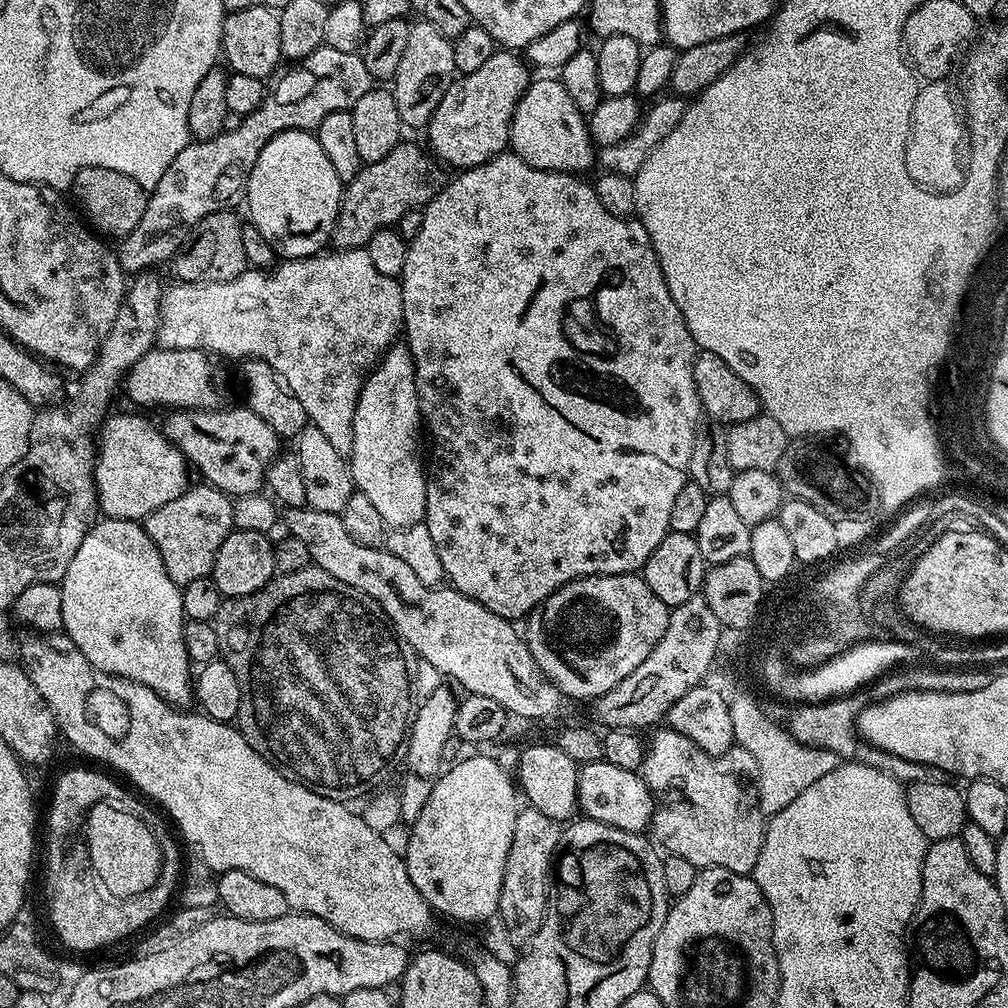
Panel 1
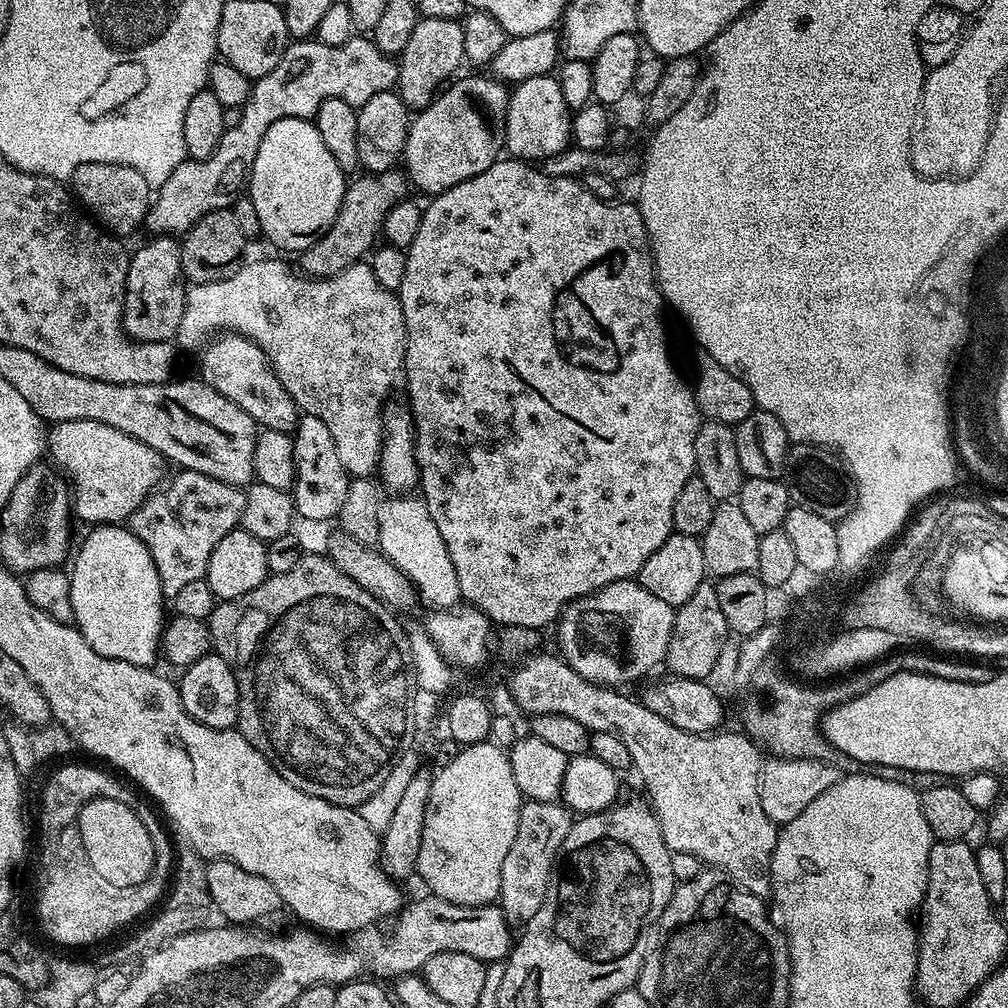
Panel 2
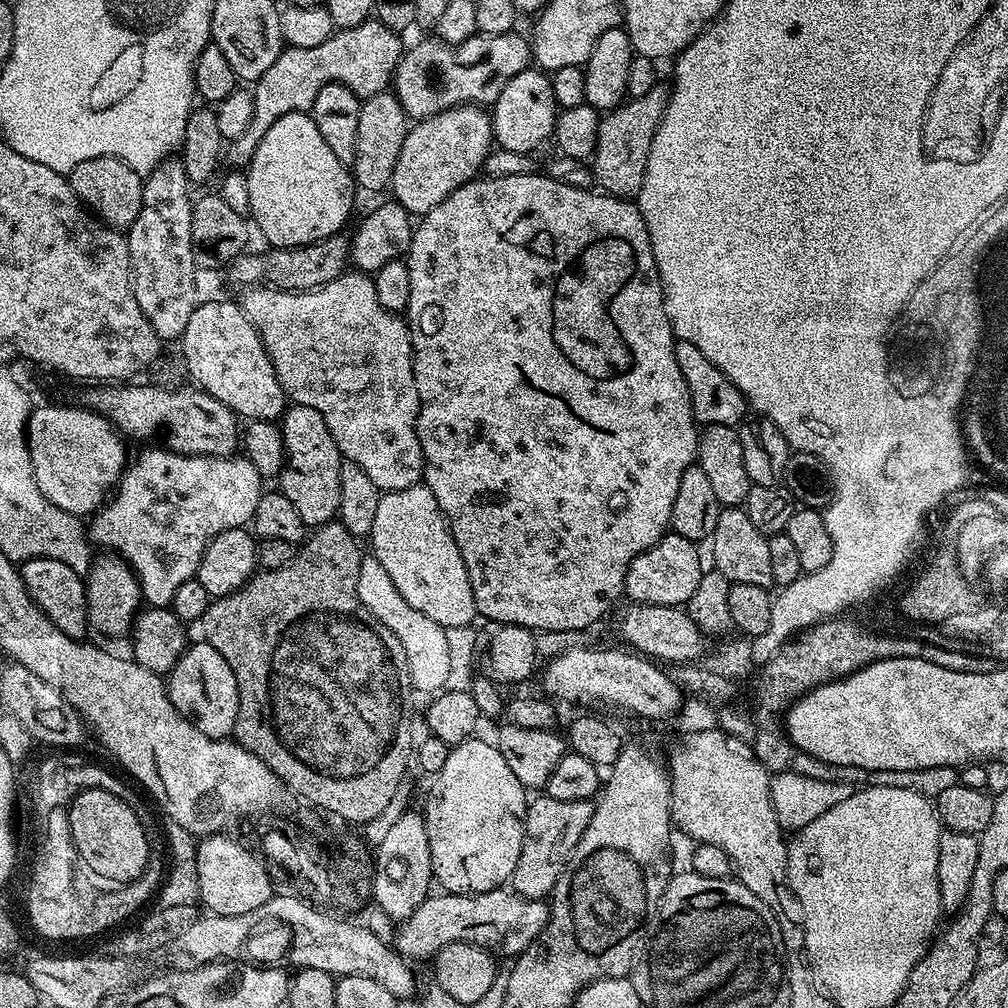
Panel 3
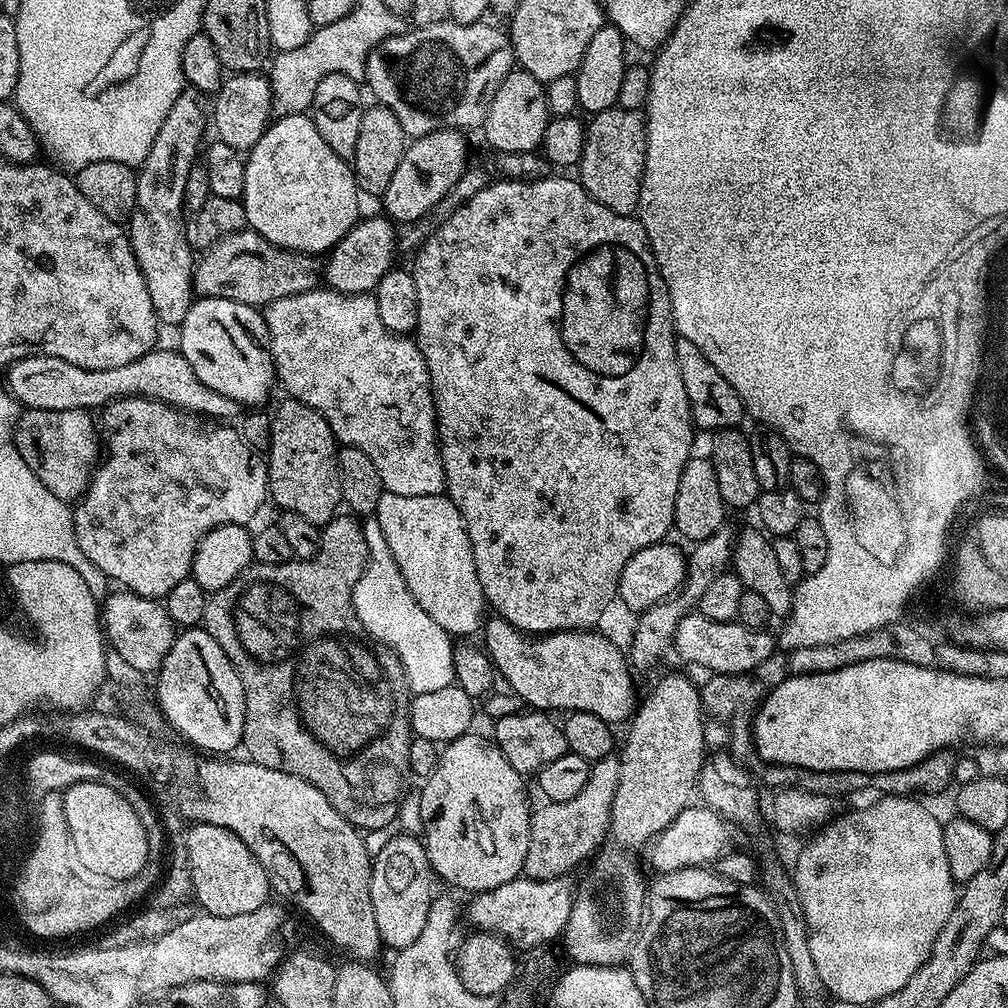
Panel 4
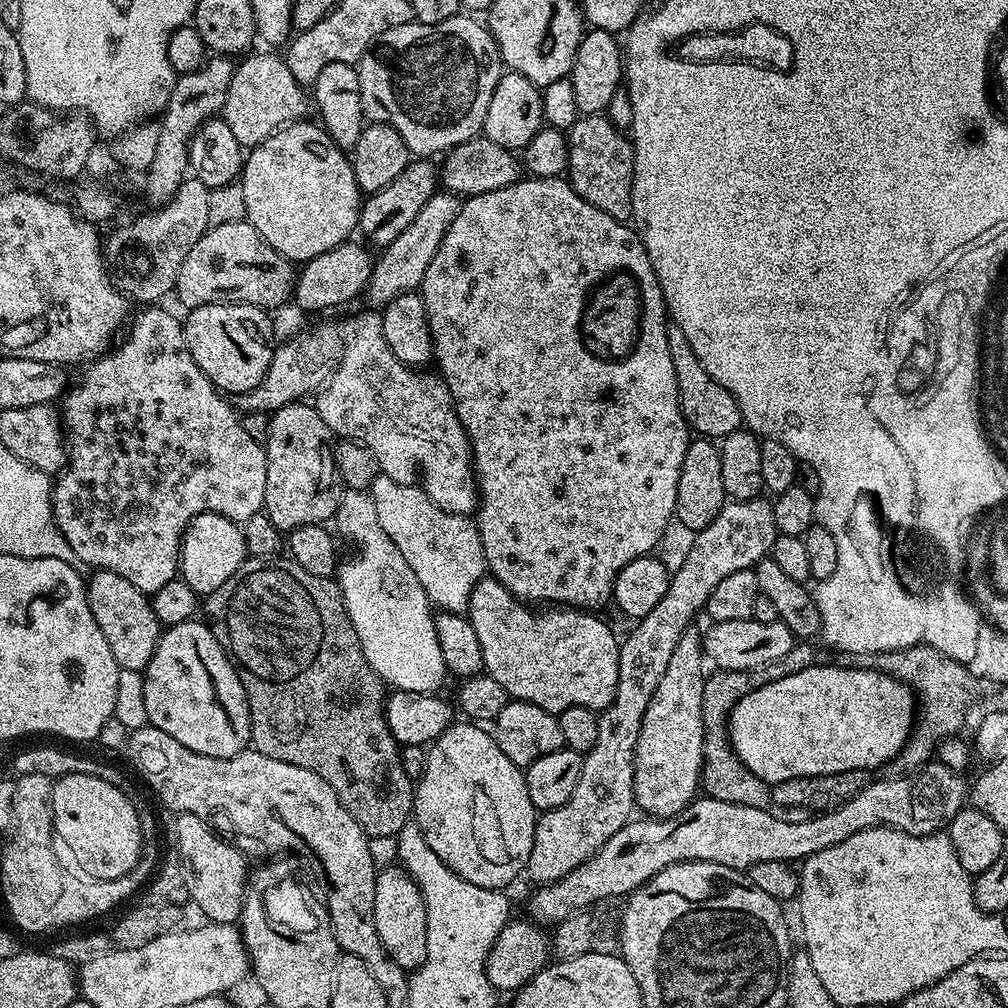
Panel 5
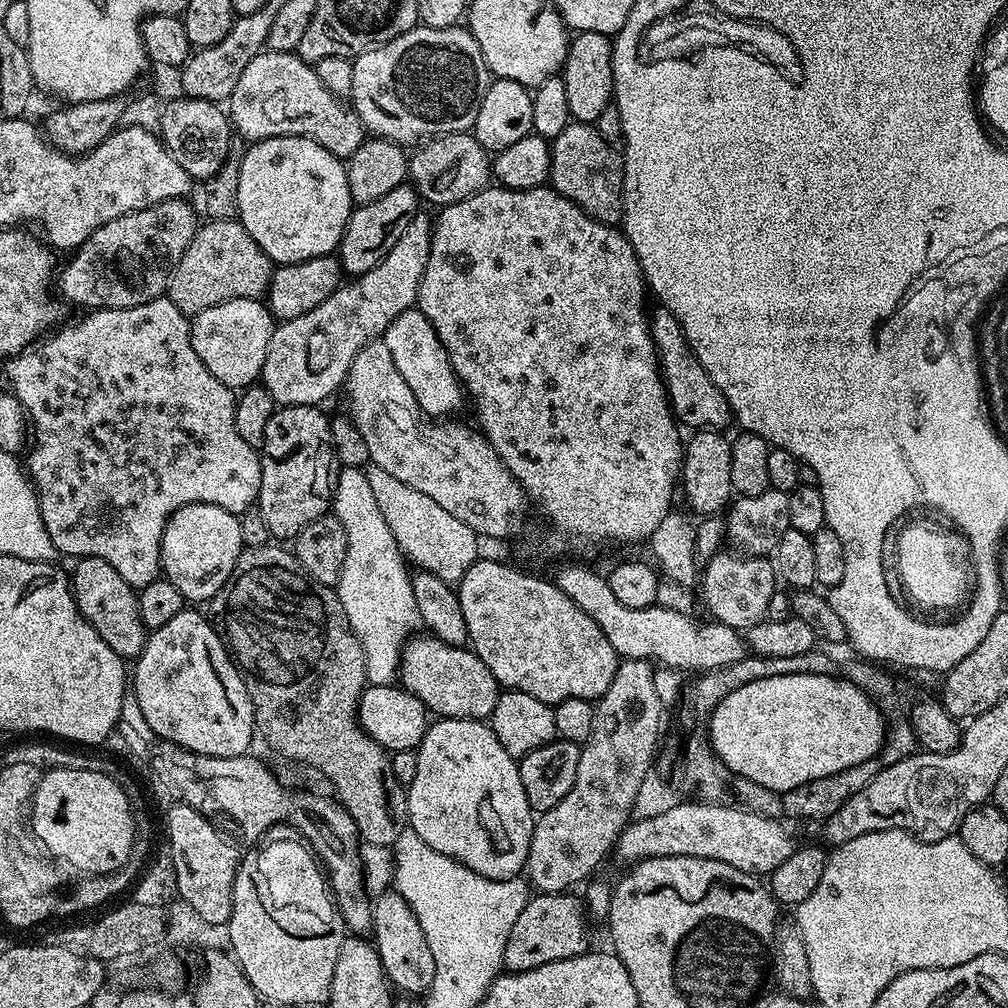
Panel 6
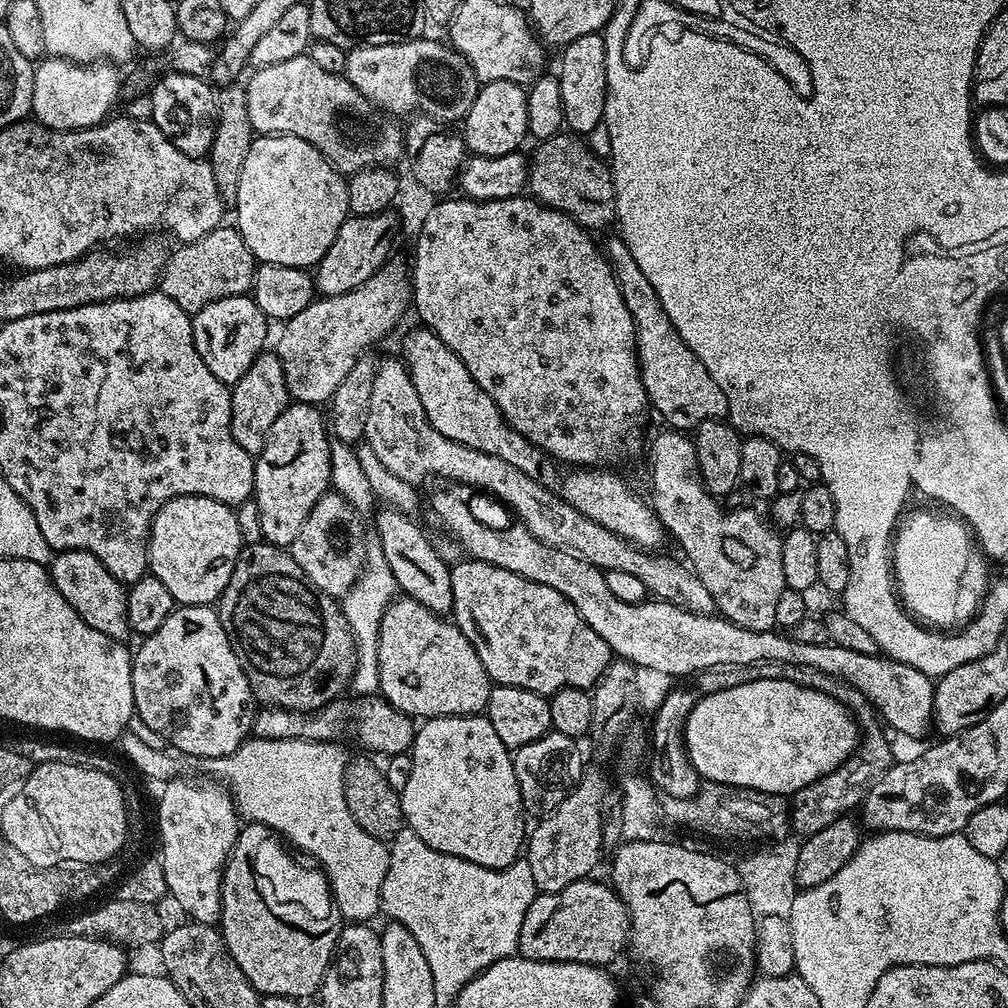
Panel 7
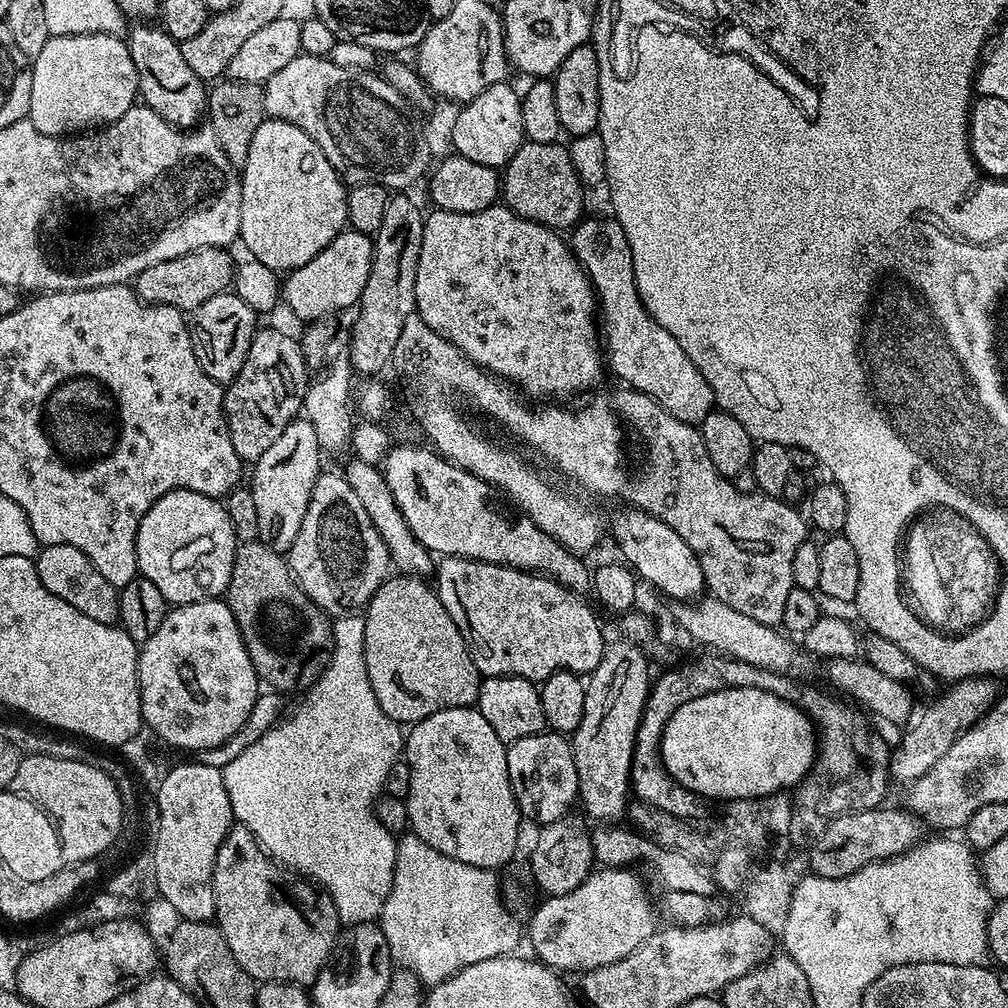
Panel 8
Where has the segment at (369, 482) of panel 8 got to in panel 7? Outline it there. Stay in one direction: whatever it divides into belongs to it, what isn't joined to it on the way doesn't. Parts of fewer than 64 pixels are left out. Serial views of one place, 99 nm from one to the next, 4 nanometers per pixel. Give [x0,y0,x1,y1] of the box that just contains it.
[375,506,454,617]

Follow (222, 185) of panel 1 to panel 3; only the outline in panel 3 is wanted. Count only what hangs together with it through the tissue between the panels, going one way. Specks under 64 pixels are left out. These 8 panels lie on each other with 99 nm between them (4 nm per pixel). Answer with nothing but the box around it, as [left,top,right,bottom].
[227,18,402,166]

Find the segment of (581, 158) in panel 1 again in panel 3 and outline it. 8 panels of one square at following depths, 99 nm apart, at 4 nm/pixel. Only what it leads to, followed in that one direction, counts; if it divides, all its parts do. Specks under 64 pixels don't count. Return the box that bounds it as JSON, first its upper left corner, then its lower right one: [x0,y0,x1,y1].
[491,66,558,153]

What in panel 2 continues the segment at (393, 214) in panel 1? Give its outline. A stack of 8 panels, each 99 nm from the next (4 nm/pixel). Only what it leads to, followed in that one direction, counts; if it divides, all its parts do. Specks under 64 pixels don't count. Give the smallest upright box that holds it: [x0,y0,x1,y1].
[298,170,410,278]

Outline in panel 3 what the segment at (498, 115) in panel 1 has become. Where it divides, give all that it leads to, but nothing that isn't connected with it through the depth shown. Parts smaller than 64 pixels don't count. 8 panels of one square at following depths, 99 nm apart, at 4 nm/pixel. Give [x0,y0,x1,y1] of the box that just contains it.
[390,104,494,214]

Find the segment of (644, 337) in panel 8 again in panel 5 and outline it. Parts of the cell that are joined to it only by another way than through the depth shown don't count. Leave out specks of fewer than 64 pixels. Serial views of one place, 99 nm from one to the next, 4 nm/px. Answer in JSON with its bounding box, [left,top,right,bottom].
[668,326,742,438]

